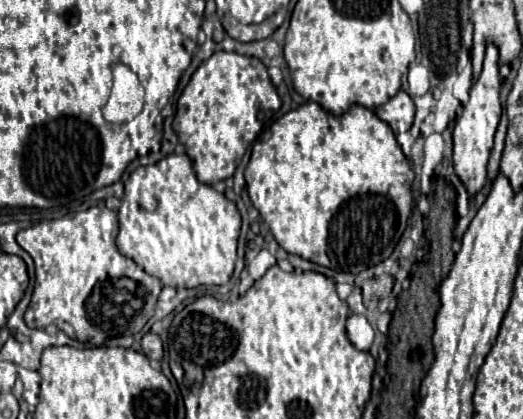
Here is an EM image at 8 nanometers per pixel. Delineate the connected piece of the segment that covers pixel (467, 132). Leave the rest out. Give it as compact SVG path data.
M488 44L486 58L484 58L484 70L480 78L474 82L470 90L470 100L464 106L462 118L456 120L452 138L454 138L454 170L462 184L466 186L470 198L474 198L482 186L486 184L486 164L490 156L490 148L494 142L494 132L500 122L502 106L500 106L500 76L498 76L498 52L494 44Z

